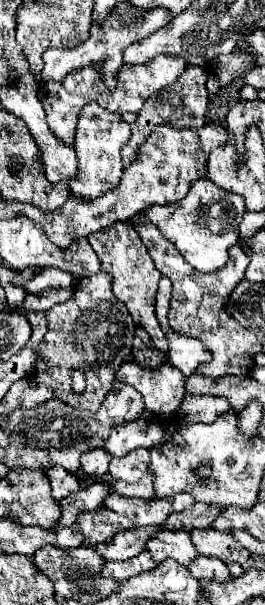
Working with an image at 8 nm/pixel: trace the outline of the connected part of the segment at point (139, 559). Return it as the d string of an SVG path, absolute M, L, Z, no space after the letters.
M143 551L141 555L127 559L127 561L115 561L115 563L105 563L105 567L101 569L101 575L105 575L105 579L113 579L113 581L123 581L129 577L135 577L143 571L153 569L155 563L149 557L147 551Z

